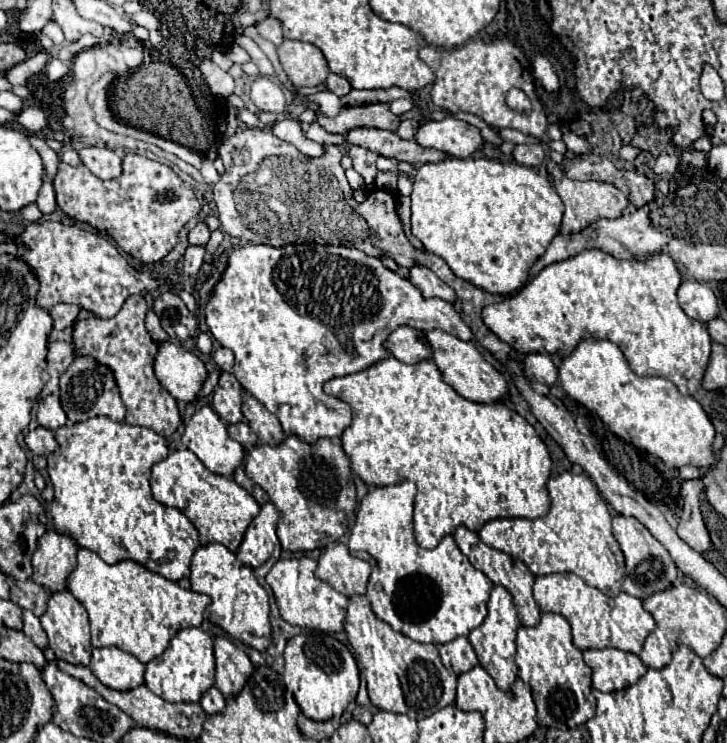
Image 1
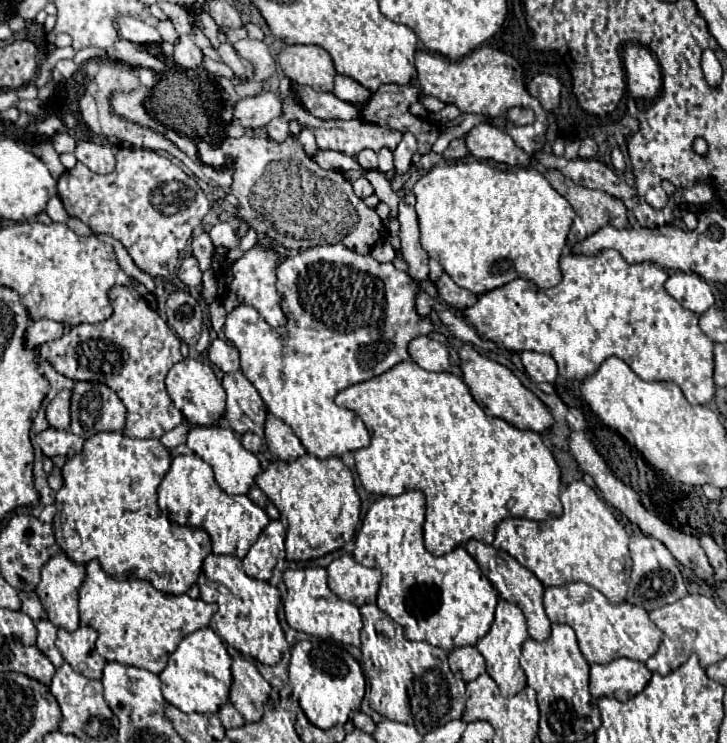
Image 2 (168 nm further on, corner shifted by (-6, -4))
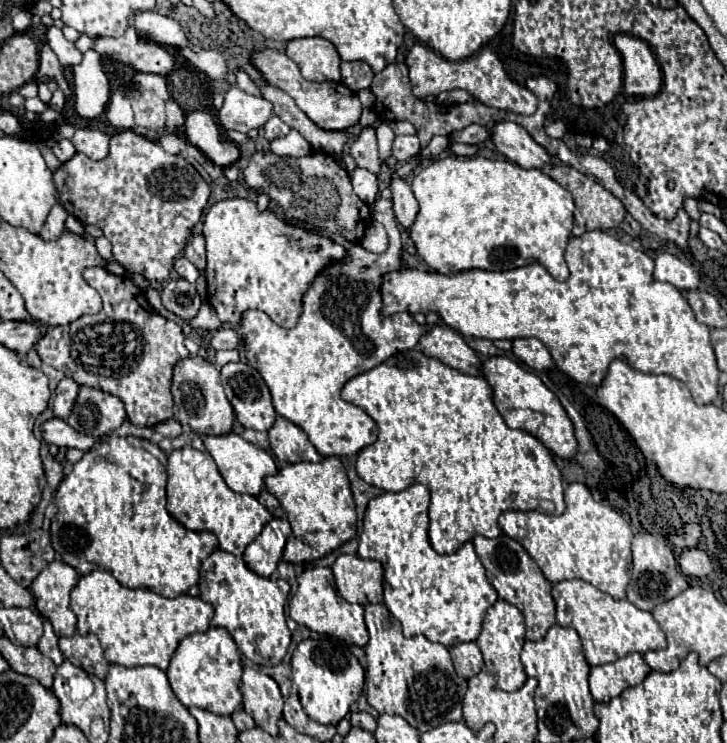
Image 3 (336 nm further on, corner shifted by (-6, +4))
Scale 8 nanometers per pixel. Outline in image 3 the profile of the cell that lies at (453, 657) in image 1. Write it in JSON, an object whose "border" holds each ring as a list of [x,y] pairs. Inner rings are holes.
{"border":[[[474,641],[458,643],[458,645],[450,647],[450,655],[452,655],[452,661],[454,661],[458,677],[470,679],[476,673],[480,673],[482,667],[484,667],[482,653],[480,653],[480,649],[478,649],[478,645]]]}

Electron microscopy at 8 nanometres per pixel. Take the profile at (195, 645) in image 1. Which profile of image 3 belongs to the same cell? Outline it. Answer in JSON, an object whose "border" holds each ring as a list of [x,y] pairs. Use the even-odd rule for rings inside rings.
{"border":[[[210,627],[204,633],[192,633],[182,639],[166,673],[172,691],[186,707],[194,705],[216,715],[232,715],[242,709],[242,693],[238,691],[238,679],[242,675],[240,649],[222,627]]]}

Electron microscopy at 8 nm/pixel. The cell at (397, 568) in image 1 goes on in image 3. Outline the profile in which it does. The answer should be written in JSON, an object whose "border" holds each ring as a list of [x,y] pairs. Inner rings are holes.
{"border":[[[414,483],[400,493],[380,493],[374,497],[364,513],[364,531],[359,536],[358,557],[380,561],[384,567],[384,603],[390,613],[402,623],[404,635],[424,635],[434,643],[454,647],[462,641],[476,641],[482,619],[498,599],[498,593],[486,579],[474,545],[468,541],[452,555],[438,555],[428,541],[428,505],[430,491],[422,483]]]}

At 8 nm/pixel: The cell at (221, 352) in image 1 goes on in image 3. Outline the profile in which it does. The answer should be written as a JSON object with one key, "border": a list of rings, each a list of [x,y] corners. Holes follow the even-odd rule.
{"border":[[[222,327],[212,337],[210,345],[214,347],[214,351],[220,351],[220,349],[236,349],[238,347],[238,333],[234,329],[230,329],[230,327]]]}

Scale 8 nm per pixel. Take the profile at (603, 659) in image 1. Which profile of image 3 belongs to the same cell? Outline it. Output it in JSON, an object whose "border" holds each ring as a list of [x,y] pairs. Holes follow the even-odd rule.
{"border":[[[628,653],[622,659],[590,669],[590,693],[594,701],[606,703],[612,697],[618,697],[624,689],[642,683],[648,673],[650,667],[644,657],[640,653]]]}

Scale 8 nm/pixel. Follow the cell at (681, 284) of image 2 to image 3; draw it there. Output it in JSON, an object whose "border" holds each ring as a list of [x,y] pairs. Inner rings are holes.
{"border":[[[668,251],[656,255],[654,277],[658,281],[666,281],[674,285],[678,291],[696,291],[700,285],[698,271],[690,263],[684,263],[678,257],[668,255]]]}

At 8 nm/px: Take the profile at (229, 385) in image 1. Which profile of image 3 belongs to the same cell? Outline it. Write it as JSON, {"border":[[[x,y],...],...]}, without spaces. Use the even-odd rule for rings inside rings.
{"border":[[[228,363],[222,367],[222,385],[236,419],[256,431],[268,431],[276,419],[270,391],[256,369],[248,363]]]}

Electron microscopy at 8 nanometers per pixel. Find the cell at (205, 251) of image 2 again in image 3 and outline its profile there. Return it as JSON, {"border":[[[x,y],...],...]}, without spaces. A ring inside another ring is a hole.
{"border":[[[194,235],[194,239],[184,249],[184,257],[188,257],[200,271],[206,269],[206,243],[202,235]]]}

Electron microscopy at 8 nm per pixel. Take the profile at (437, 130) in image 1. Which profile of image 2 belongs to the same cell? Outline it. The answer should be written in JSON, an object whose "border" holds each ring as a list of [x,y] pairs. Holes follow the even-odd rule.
{"border":[[[480,123],[466,133],[466,145],[476,159],[494,159],[512,167],[528,167],[532,161],[532,157],[526,155],[504,129],[490,123]]]}

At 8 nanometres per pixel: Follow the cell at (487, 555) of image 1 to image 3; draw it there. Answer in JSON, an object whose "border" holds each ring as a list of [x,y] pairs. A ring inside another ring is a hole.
{"border":[[[476,535],[472,543],[482,565],[486,567],[486,577],[496,589],[498,597],[516,605],[522,611],[526,619],[526,639],[530,641],[544,639],[546,631],[556,623],[556,609],[554,609],[554,599],[550,595],[552,585],[546,581],[540,567],[530,559],[530,555],[524,551],[524,547],[518,541],[506,535],[500,535],[496,539]]]}

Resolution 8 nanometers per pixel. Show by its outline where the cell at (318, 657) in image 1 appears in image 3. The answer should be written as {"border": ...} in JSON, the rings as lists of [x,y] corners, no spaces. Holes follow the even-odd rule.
{"border":[[[334,637],[306,639],[294,649],[292,681],[298,687],[300,703],[310,719],[324,725],[338,725],[364,689],[364,669],[344,641]]]}

